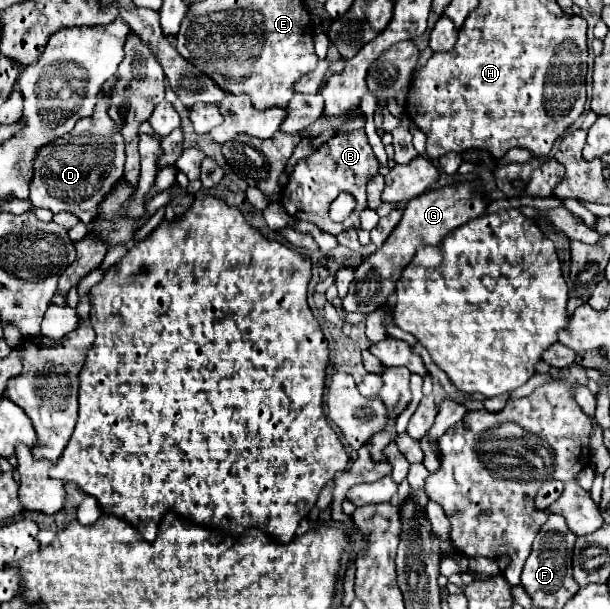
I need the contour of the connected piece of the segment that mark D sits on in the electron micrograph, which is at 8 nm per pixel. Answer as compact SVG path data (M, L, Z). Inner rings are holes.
M104 98L98 100L94 114L90 118L82 118L76 122L74 130L66 136L60 136L52 140L52 144L46 144L36 150L34 162L32 162L34 178L30 180L30 202L36 208L48 208L50 212L58 214L62 210L76 214L86 226L94 218L98 202L104 198L104 194L122 178L124 174L124 140L114 128L114 122L108 116L108 104Z

